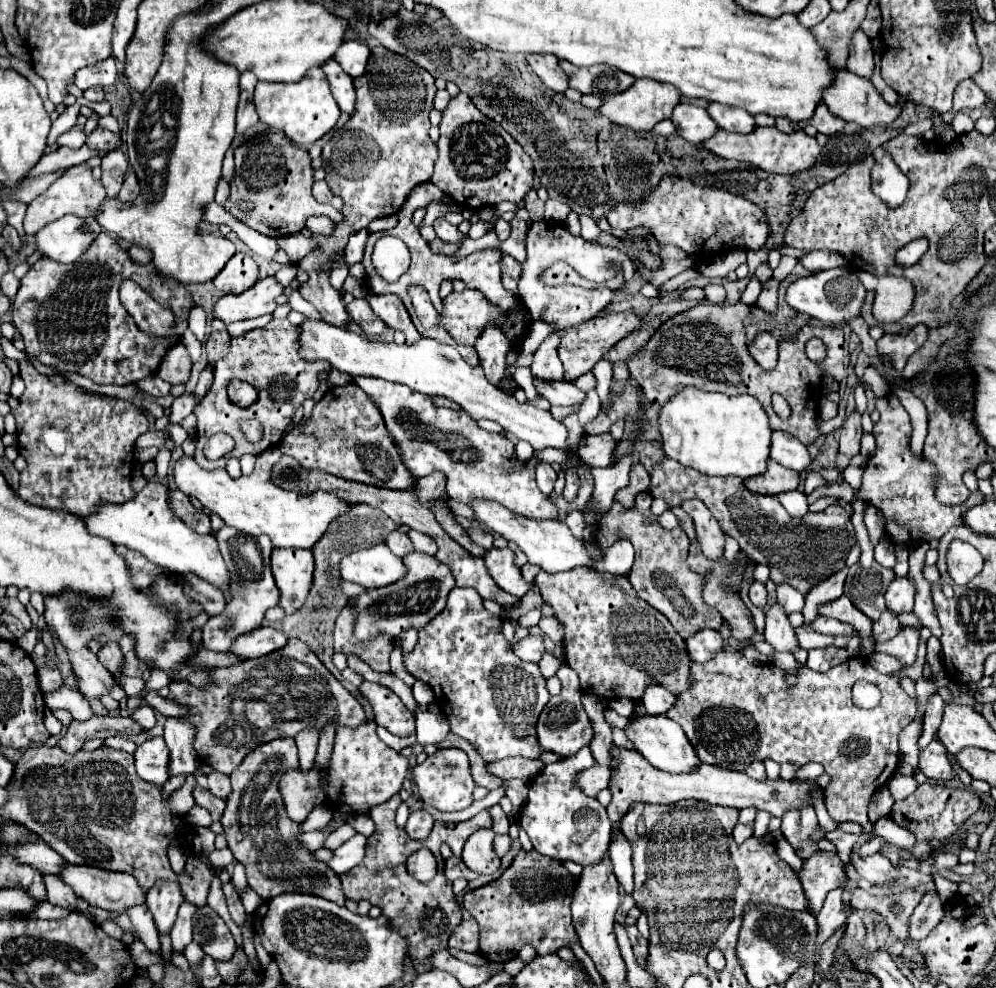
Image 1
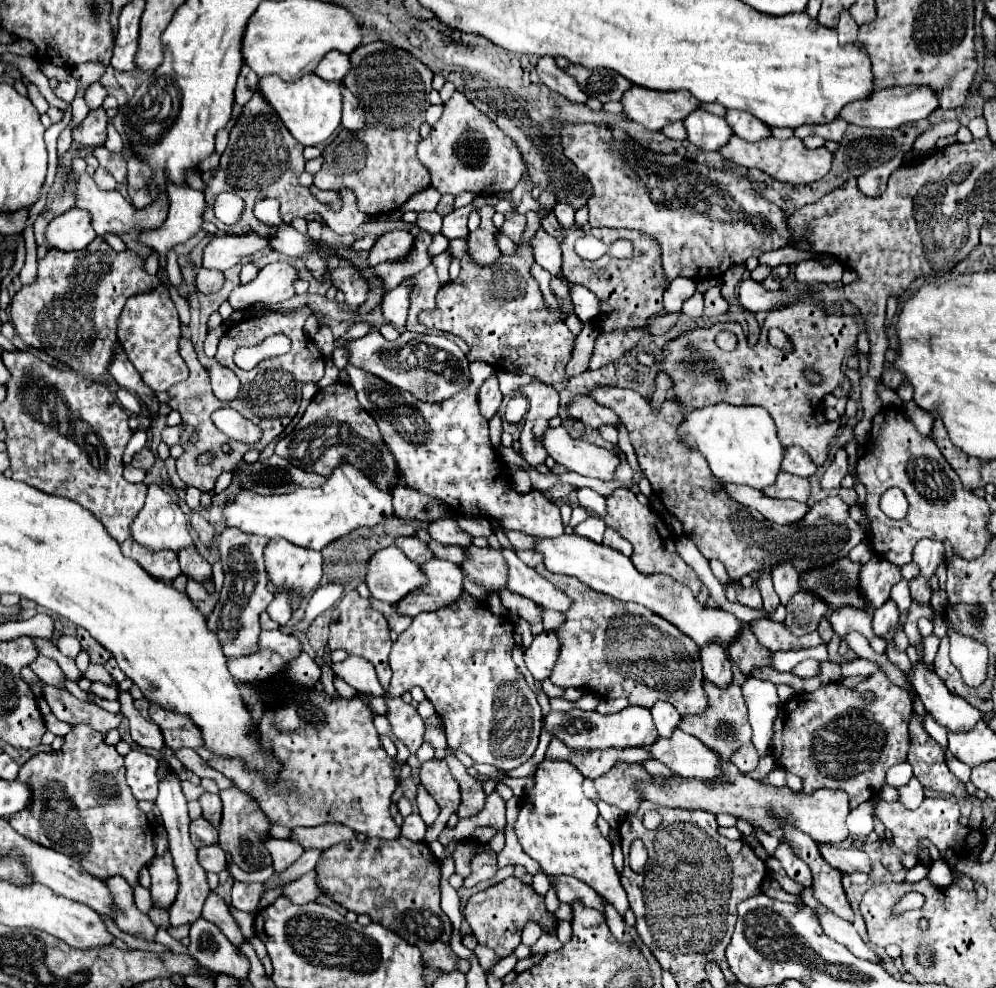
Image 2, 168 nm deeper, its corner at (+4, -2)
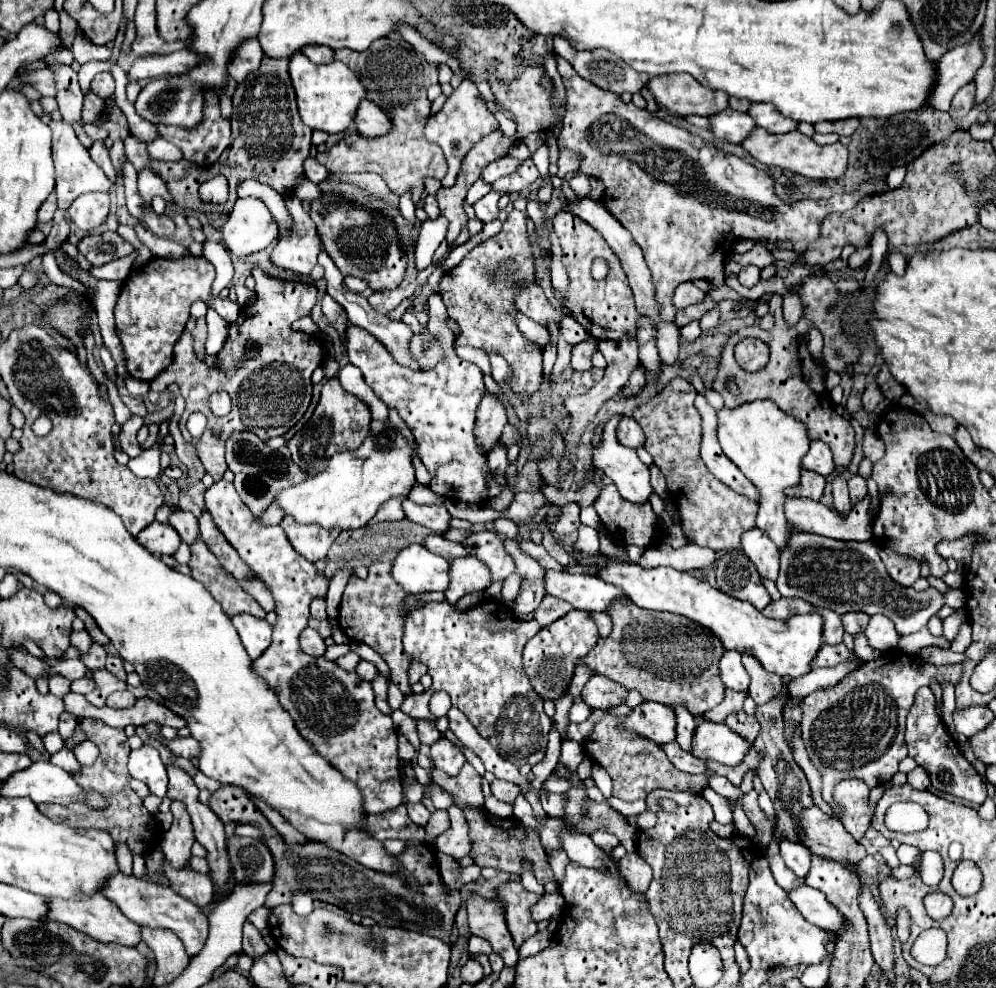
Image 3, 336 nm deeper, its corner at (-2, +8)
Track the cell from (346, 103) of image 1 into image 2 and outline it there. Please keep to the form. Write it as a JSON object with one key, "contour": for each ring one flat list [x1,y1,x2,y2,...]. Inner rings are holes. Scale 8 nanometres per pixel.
{"contour":[[342,87,342,127,348,131,358,131,364,127,364,111,346,87]]}

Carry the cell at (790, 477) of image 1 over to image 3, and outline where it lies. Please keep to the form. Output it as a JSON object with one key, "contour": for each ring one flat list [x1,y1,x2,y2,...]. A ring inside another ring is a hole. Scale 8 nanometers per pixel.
{"contour":[[802,471,802,479,798,487,786,489,788,497,808,497,814,501,820,501,826,487,826,479,814,471]]}

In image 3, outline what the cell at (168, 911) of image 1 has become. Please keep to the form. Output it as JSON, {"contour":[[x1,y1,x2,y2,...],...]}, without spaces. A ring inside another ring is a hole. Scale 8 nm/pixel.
{"contour":[[172,801,172,827,164,833,160,851,174,867,186,867,190,859,190,849,194,845,194,831,190,815,180,801]]}

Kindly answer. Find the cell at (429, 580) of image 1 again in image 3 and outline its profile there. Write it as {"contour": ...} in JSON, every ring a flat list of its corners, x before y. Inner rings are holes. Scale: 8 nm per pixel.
{"contour":[[460,557,450,561,450,587,444,593,448,603,456,603,460,597,486,591,492,583,488,565,476,557]]}

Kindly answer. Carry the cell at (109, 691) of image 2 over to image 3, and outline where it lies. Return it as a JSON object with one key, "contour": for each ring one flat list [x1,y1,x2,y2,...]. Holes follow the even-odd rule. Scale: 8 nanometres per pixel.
{"contour":[[108,655,108,659,106,659,106,669,108,669,110,673,114,673,118,679,126,681,126,671,124,671,124,667,122,667,122,659,120,659,120,657]]}

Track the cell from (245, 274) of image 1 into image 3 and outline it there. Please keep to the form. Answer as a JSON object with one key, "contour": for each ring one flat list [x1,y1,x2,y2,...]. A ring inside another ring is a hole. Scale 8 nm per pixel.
{"contour":[[152,257,146,265,134,269,128,279,122,283,120,287,120,295,114,307,114,321,116,321,116,331,120,331,120,343,124,349,124,359,126,359,126,371,130,377,138,379,138,381,146,381,150,383,156,375,160,375,174,359,174,345,180,339,184,325,190,317,190,305,194,301,204,301,208,307,216,309,216,313,220,317,224,317,228,323,236,321,240,306,232,302,230,299,221,299,214,297,212,291,212,281,214,281,214,265,210,261,206,261,204,257,180,257,180,259,162,259,162,257]]}

